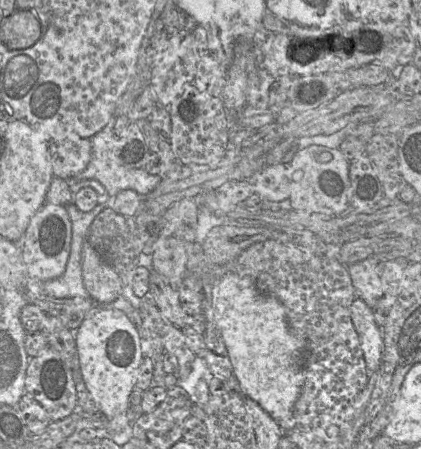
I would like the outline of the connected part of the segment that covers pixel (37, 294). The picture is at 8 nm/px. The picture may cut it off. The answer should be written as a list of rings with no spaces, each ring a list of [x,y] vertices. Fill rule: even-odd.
[[[30,278],[27,282],[27,301],[39,307],[45,314],[61,320],[66,328],[76,331],[87,312],[99,303],[92,298],[55,298],[43,291],[43,282]]]

